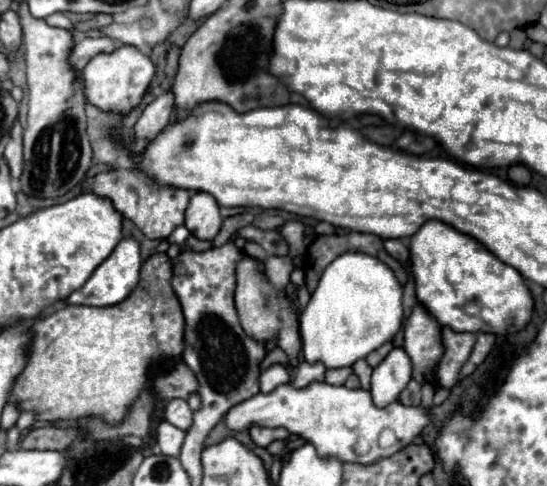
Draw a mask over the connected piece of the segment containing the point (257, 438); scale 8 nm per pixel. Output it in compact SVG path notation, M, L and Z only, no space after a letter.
M251 425L249 427L249 435L251 435L251 441L257 447L267 447L275 439L287 439L289 431L285 431L281 427L277 427L277 429L265 429L265 427L259 427L259 425Z

